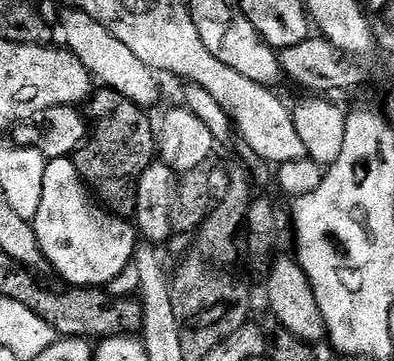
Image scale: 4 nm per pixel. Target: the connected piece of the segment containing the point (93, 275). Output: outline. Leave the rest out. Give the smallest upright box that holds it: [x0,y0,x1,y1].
[30,158,138,288]

